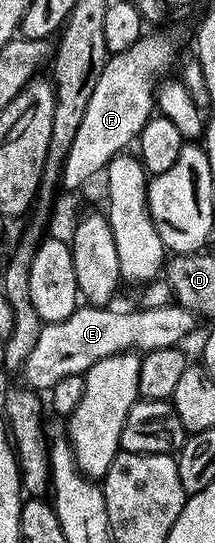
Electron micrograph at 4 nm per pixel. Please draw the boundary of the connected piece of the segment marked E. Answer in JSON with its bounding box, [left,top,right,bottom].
[21,301,196,392]

